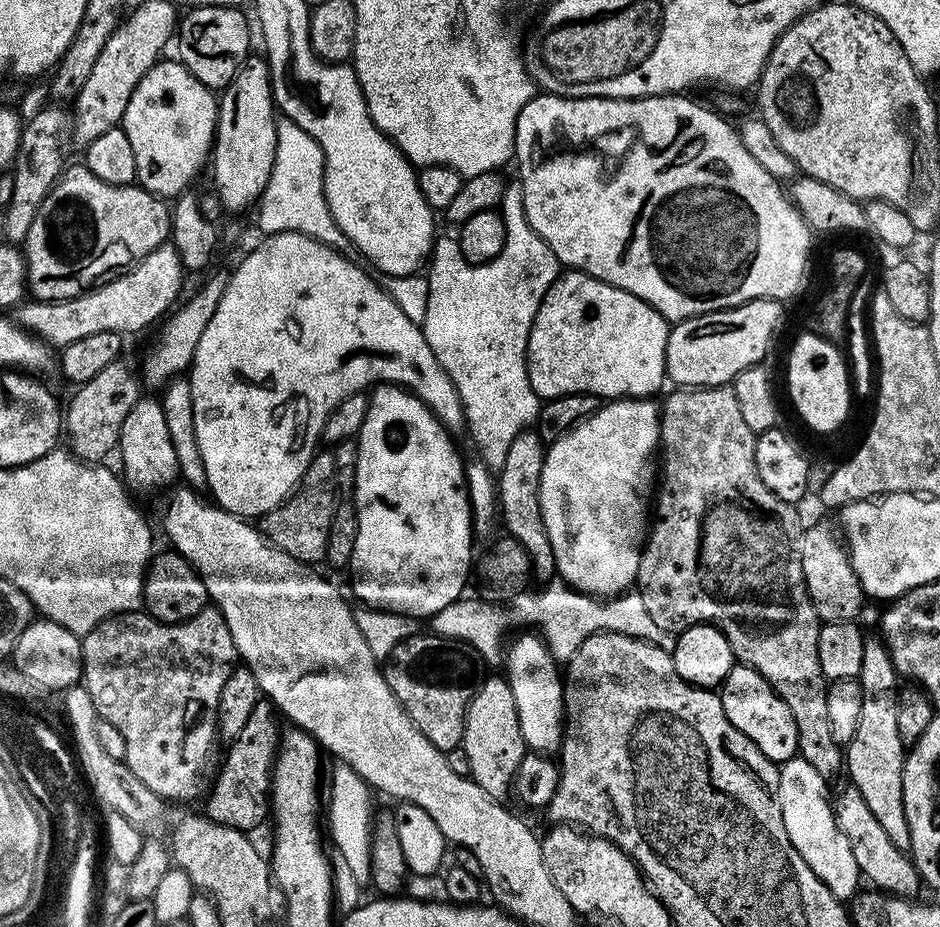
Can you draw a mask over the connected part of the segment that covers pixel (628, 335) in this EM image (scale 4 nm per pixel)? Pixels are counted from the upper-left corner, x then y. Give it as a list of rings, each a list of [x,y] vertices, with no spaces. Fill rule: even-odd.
[[[561,271],[550,290],[546,290],[528,335],[530,386],[544,400],[579,392],[599,396],[608,402],[621,398],[655,397],[655,392],[666,384],[664,367],[669,331],[669,321],[642,298],[584,272]]]

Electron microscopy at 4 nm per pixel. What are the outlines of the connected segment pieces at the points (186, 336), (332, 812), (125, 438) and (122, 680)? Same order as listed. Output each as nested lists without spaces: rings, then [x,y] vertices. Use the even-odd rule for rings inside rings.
[[[227,271],[214,273],[184,305],[181,303],[179,307],[159,325],[159,328],[161,327],[160,340],[154,341],[152,349],[144,356],[142,384],[145,389],[163,389],[164,385],[167,384],[169,380],[179,377],[181,374],[187,373],[189,369],[191,369],[192,359],[196,353],[198,341],[202,338],[202,330],[206,330],[206,322],[210,322],[210,318],[214,318],[214,310],[222,298],[222,294],[226,290],[228,278],[229,273]]]
[[[339,762],[333,763],[332,777],[326,780],[326,816],[328,812],[328,828],[332,831],[332,840],[336,843],[335,851],[346,858],[346,866],[350,866],[350,874],[361,886],[372,879],[370,874],[370,846],[372,845],[372,826],[374,823],[374,807],[372,808],[373,789],[350,766]]]
[[[142,398],[130,414],[126,414],[126,422],[120,427],[119,456],[124,463],[122,479],[133,493],[152,492],[155,488],[177,483],[180,467],[178,458],[174,458],[174,445],[170,443],[170,430],[166,427],[166,414],[162,414],[159,399]]]
[[[215,606],[204,607],[197,616],[181,624],[163,624],[144,610],[121,612],[94,625],[80,641],[82,686],[90,694],[90,702],[94,702],[97,717],[121,732],[126,742],[123,761],[128,769],[142,778],[154,794],[169,802],[194,799],[204,784],[212,743],[218,740],[216,711],[222,698],[222,686],[226,686],[226,678],[230,678],[237,664],[230,626],[226,626],[226,618]],[[168,704],[204,704],[205,712],[198,713],[193,724],[184,720],[180,728],[175,728],[168,724]]]

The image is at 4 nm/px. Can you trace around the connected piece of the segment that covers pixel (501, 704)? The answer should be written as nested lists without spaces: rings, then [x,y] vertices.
[[[485,675],[481,679],[466,710],[462,747],[470,762],[472,781],[491,796],[504,798],[509,795],[512,780],[526,755],[526,745],[518,722],[518,710],[514,706],[514,694],[503,675]]]

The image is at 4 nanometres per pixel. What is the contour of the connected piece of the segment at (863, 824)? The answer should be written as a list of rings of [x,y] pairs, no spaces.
[[[850,782],[845,783],[845,788],[837,794],[836,800],[834,796],[834,811],[838,826],[850,842],[850,850],[854,850],[854,862],[858,862],[861,873],[867,879],[869,876],[877,884],[873,884],[877,889],[893,897],[915,897],[915,892],[922,888],[922,881],[916,865],[912,863],[911,855],[890,842],[886,830],[882,830],[878,818],[870,814],[870,806],[866,806],[862,794],[858,794],[858,790]]]

